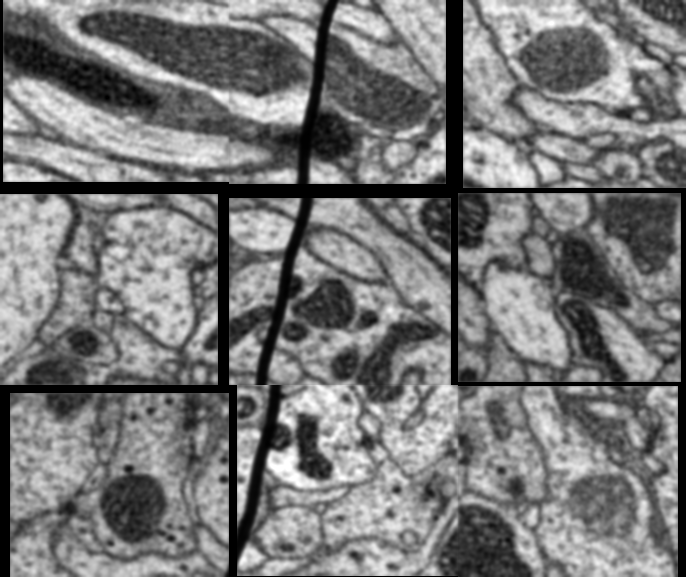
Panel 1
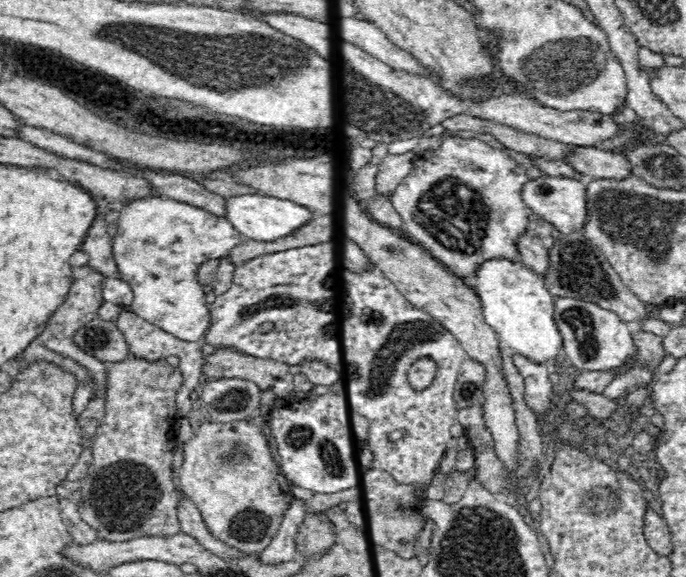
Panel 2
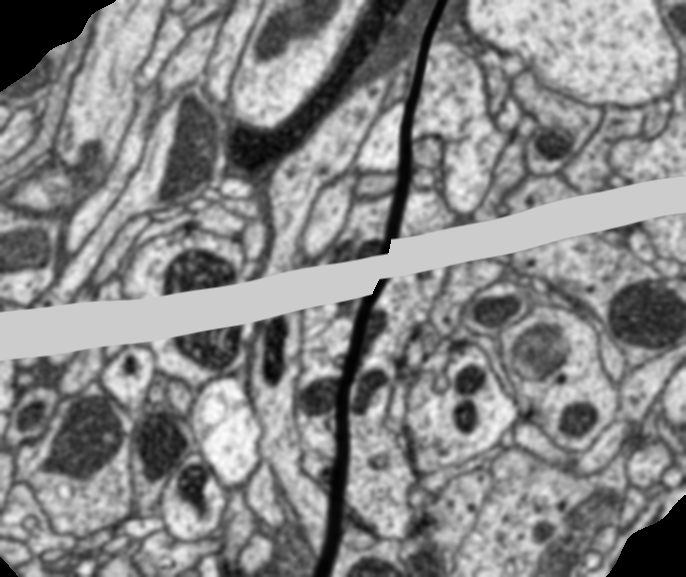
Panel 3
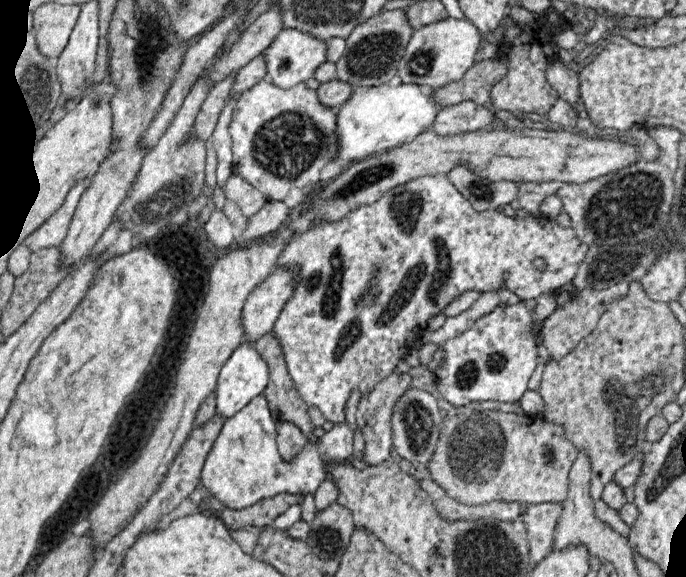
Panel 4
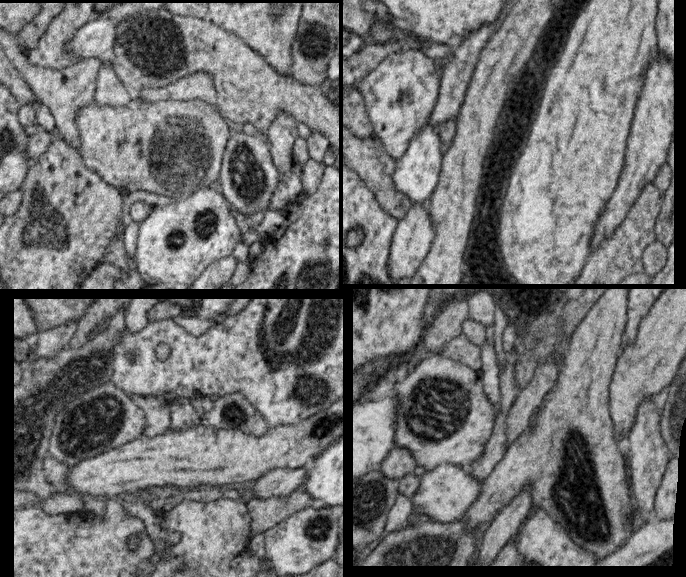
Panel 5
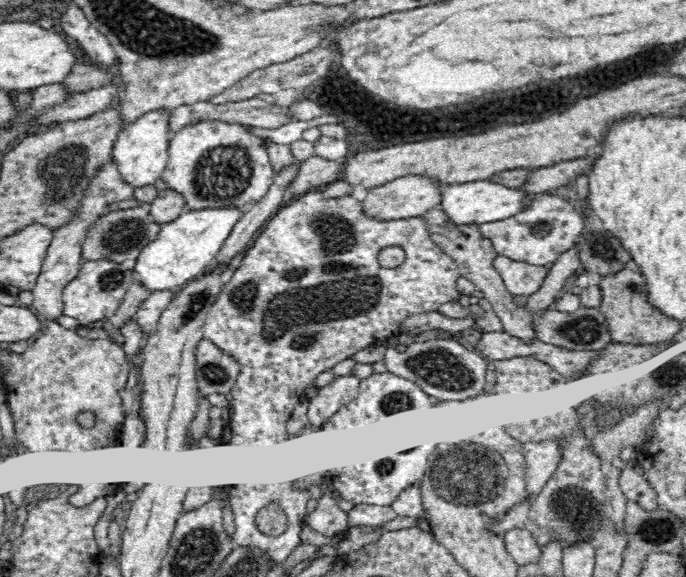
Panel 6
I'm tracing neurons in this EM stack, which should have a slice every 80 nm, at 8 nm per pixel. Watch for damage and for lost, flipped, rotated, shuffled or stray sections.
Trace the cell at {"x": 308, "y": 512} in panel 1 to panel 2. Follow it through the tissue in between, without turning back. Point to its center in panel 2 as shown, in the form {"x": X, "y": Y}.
{"x": 313, "y": 539}

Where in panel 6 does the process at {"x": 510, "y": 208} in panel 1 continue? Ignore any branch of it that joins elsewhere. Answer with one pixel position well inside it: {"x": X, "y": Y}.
{"x": 215, "y": 165}

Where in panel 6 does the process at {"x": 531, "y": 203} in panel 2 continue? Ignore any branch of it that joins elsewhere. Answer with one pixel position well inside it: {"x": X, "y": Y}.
{"x": 142, "y": 152}

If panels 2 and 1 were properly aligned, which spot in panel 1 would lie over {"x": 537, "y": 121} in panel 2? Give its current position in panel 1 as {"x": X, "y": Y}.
{"x": 543, "y": 114}

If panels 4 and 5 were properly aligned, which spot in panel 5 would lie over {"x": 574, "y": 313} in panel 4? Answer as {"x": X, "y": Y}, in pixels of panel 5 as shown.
{"x": 123, "y": 311}

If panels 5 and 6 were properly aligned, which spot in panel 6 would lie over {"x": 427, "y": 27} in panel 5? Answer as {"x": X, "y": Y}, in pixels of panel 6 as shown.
{"x": 606, "y": 210}

